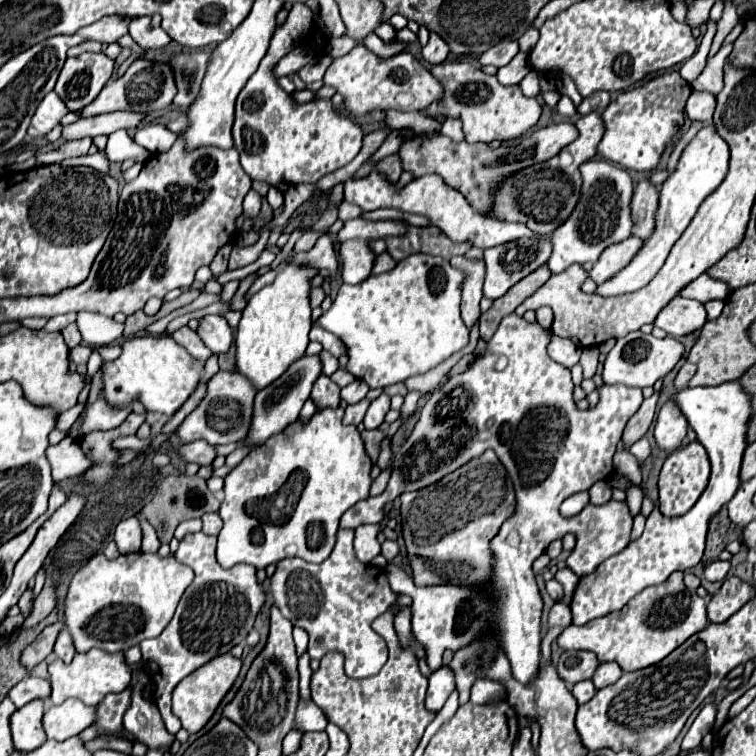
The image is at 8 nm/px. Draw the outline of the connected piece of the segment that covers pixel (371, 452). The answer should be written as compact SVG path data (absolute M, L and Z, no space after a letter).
M375 429L375 431L363 431L361 433L361 439L365 443L365 449L367 449L367 455L371 459L371 463L375 465L377 463L377 457L381 453L381 441L383 441L385 433L381 429Z

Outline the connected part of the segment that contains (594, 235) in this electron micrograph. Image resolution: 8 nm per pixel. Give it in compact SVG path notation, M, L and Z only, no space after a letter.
M587 161L581 165L583 193L573 215L553 231L553 255L547 263L551 275L565 271L573 263L595 263L597 257L609 245L631 237L631 217L629 217L629 197L633 195L633 181L625 169L617 169L607 161Z

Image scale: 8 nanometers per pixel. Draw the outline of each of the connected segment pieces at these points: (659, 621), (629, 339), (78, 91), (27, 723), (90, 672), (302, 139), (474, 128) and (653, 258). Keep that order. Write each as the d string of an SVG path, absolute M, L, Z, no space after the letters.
M677 571L659 587L647 587L635 595L621 611L593 619L589 625L569 625L557 639L561 649L585 649L597 653L601 663L615 661L625 673L639 671L663 661L671 651L685 643L691 635L707 627L705 601L683 585L683 573Z
M631 331L629 335L621 337L621 341L615 343L615 347L609 351L605 369L603 369L603 381L607 385L623 383L629 387L653 387L655 381L663 379L667 373L673 371L673 367L679 363L679 359L685 355L685 347L681 341L673 337L657 339L653 335L645 335L643 331Z
M83 53L79 57L67 57L55 91L65 101L69 111L79 111L99 95L111 73L113 61L103 53Z
M31 701L29 705L13 713L11 731L15 751L29 753L45 743L47 737L41 725L41 717L43 717L43 701Z
M91 649L89 653L77 653L73 661L61 663L59 659L49 665L49 681L53 687L51 703L61 705L69 697L81 699L85 705L99 705L99 701L109 693L121 693L129 687L131 681L131 667L125 661L125 655L119 653L105 653L103 649Z
M293 5L287 21L277 27L259 69L237 97L233 141L241 155L241 167L251 179L269 185L275 185L277 181L289 185L317 183L323 175L345 167L363 145L361 127L347 115L339 113L331 99L295 103L295 99L279 87L277 77L273 75L273 67L281 57L285 57L301 37L313 33L315 27L315 13L307 5Z
M445 61L431 67L431 73L443 83L445 95L439 105L443 117L457 117L463 123L467 143L491 143L495 139L517 139L529 131L541 117L541 105L537 99L529 99L515 87L503 87L497 77L483 73L467 61Z
M692 91L686 102L685 113L691 120L701 121L705 125L689 141L689 145L683 149L675 171L669 175L669 179L661 187L661 197L659 197L659 207L657 207L657 213L655 213L655 231L653 231L653 235L649 239L645 239L643 247L637 251L637 255L629 261L627 267L623 267L619 273L615 273L609 281L597 285L597 289L595 289L597 295L601 295L601 297L623 295L623 293L633 293L633 291L645 287L657 275L657 271L663 267L671 247L683 235L683 231L689 227L689 223L695 217L699 205L725 179L727 165L729 165L729 147L725 145L725 141L721 137L717 137L717 133L713 133L715 107L715 95L706 91Z

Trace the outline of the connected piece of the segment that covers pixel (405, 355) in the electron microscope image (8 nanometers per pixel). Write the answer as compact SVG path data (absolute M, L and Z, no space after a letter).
M415 253L413 257L401 261L393 271L371 275L361 285L343 283L331 309L319 317L317 325L331 331L345 343L349 357L345 371L349 371L355 379L365 381L371 389L389 387L393 383L405 381L411 375L427 373L469 343L469 331L465 329L459 311L463 283L465 273L451 267L447 259Z

